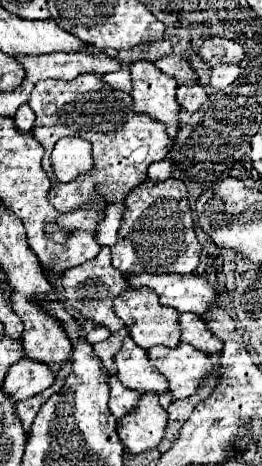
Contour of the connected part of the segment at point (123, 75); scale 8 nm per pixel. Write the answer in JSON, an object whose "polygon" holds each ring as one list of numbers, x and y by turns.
{"polygon":[[121,69,117,73,105,73,103,75,103,83,107,83,113,89,121,89,121,91,131,93,131,75,129,75,129,69]]}

